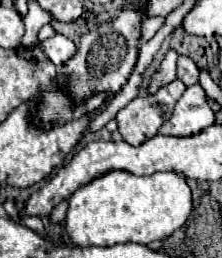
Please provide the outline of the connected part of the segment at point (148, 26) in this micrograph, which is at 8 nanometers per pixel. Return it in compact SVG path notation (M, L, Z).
M149 17L149 19L145 19L143 25L141 25L141 41L149 41L157 33L157 29L161 25L163 25L161 17Z

